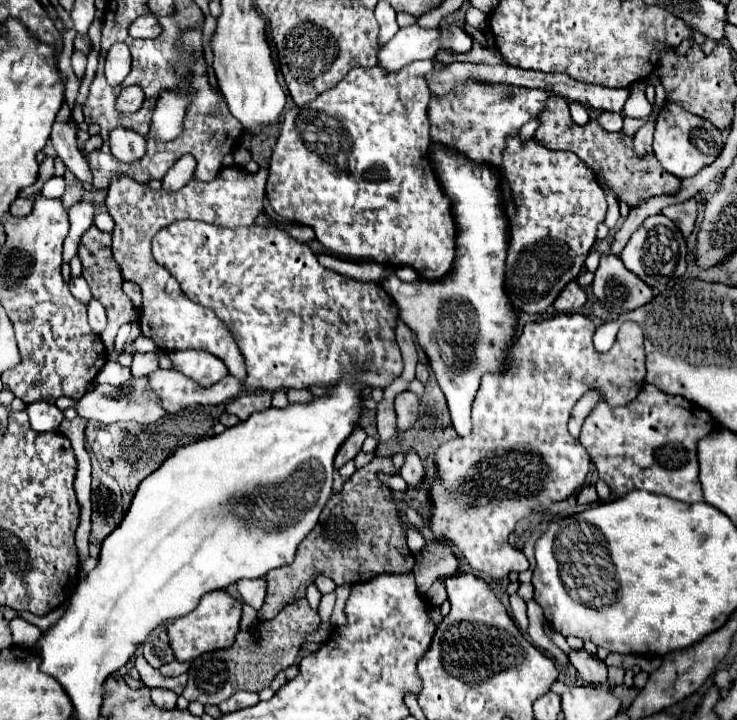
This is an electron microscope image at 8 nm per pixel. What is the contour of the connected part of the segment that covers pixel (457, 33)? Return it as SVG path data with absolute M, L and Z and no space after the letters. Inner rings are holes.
M411 25L411 27L399 29L397 35L379 49L379 63L377 65L383 69L383 73L397 73L399 69L403 69L405 65L409 65L413 61L433 59L439 49L467 53L472 45L472 37L469 37L465 31L461 31L457 25L443 25L439 29L421 29L419 25Z

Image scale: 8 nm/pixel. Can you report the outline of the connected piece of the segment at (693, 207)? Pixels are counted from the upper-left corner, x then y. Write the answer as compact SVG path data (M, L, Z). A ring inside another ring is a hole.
M687 199L685 203L663 207L661 213L663 213L665 217L669 217L671 221L675 221L675 225L679 227L679 231L681 231L685 237L689 237L689 233L691 233L693 227L695 227L695 219L697 219L697 203L695 203L695 199Z

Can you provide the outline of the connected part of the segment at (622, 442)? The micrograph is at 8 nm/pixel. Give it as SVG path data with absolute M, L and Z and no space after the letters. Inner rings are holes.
M643 385L635 401L631 401L625 407L609 407L601 399L593 409L593 413L585 419L579 441L591 455L591 461L595 463L599 477L609 485L615 497L623 497L633 489L645 489L649 493L667 495L683 503L701 503L703 493L701 493L701 483L697 479L699 475L697 443L703 437L707 437L707 433L711 431L713 431L713 419L705 409L683 397L667 395L659 391L655 385Z

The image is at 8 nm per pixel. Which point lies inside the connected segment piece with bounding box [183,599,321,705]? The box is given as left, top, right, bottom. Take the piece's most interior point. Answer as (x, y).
(255, 658)

